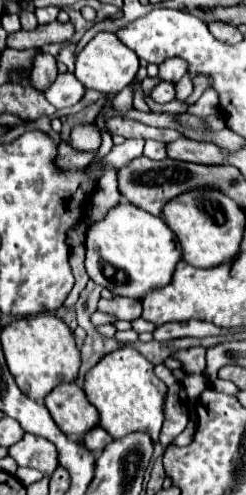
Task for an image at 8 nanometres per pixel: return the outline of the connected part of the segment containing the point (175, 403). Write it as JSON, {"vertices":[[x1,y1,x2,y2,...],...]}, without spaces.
{"vertices":[[155,365,155,375,169,387,167,401,165,401,165,423,161,429,161,445,167,447,173,439,185,431,189,415,187,415,187,391,185,387,173,377,173,373,165,365]]}

